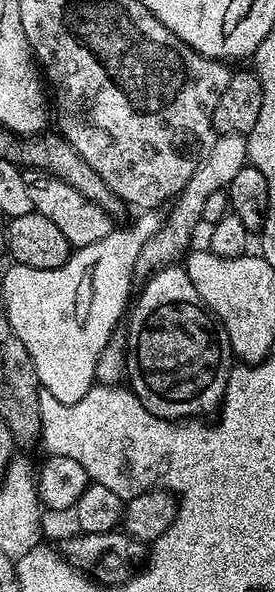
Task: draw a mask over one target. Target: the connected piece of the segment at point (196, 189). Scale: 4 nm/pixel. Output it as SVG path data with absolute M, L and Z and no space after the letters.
M242 133L219 134L214 147L210 147L210 155L206 155L206 159L202 159L202 163L198 163L198 171L194 171L194 175L190 175L184 190L171 202L164 219L164 226L142 247L142 252L136 260L137 278L147 279L161 265L179 262L189 252L188 244L192 241L192 228L201 224L202 203L206 203L207 197L214 191L227 190L230 179L234 179L234 175L238 175L238 171L242 171L242 167L247 164L247 136Z

